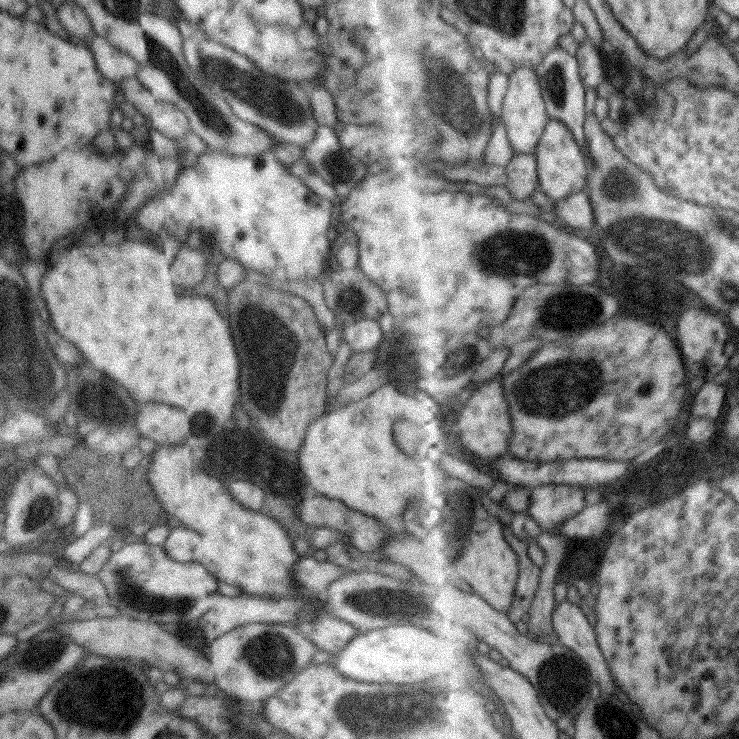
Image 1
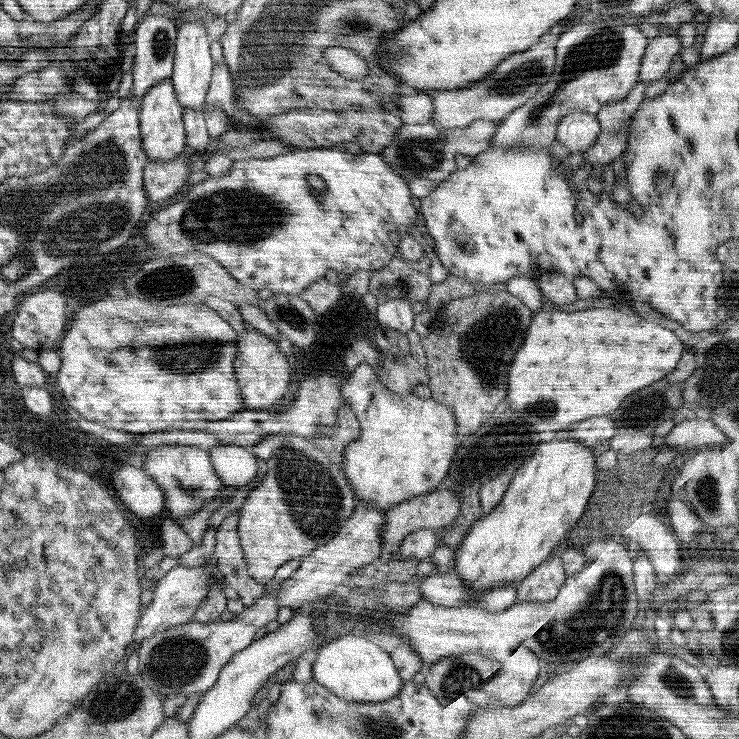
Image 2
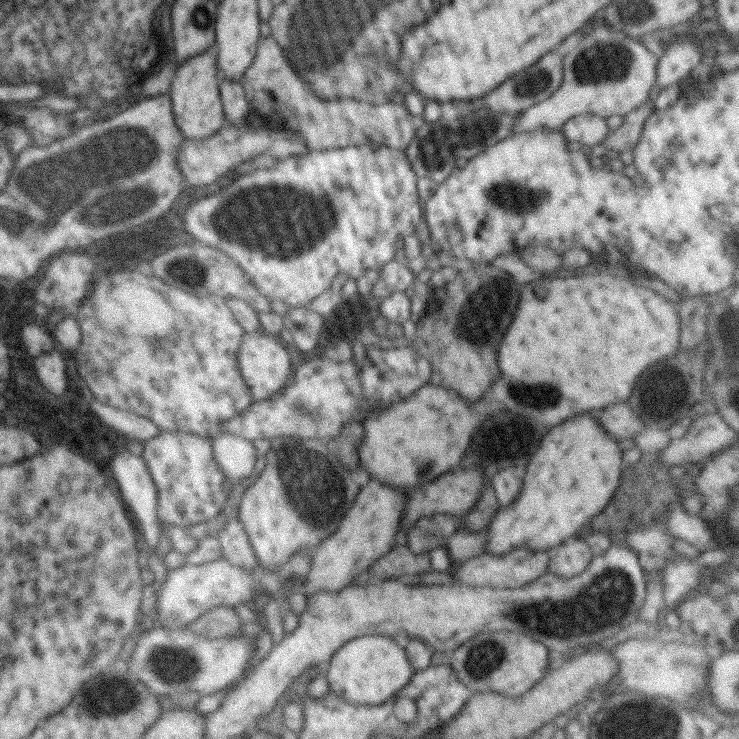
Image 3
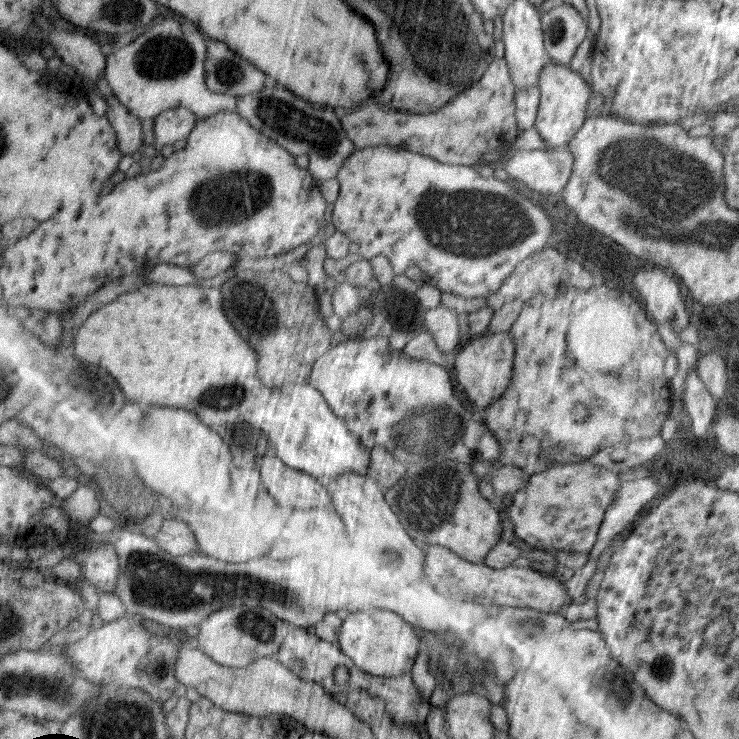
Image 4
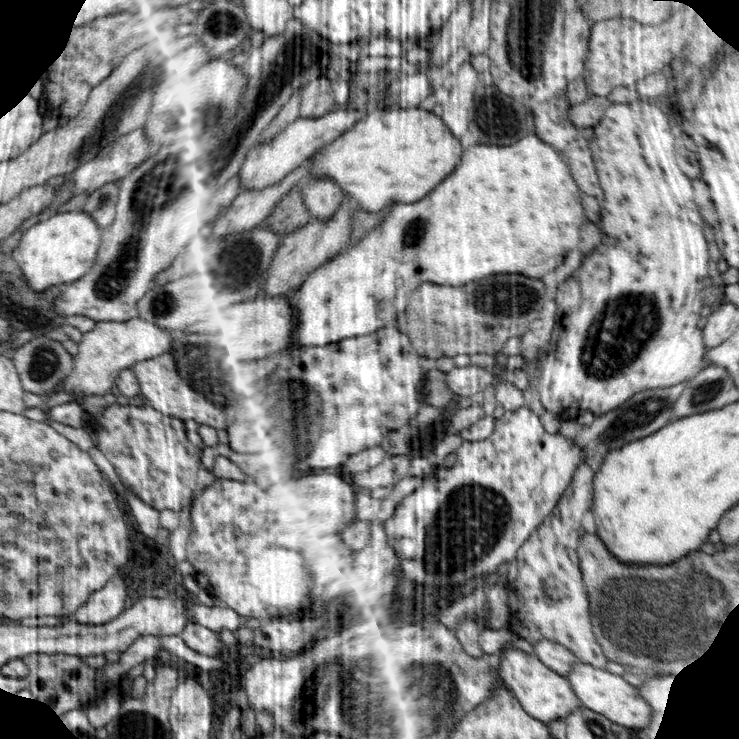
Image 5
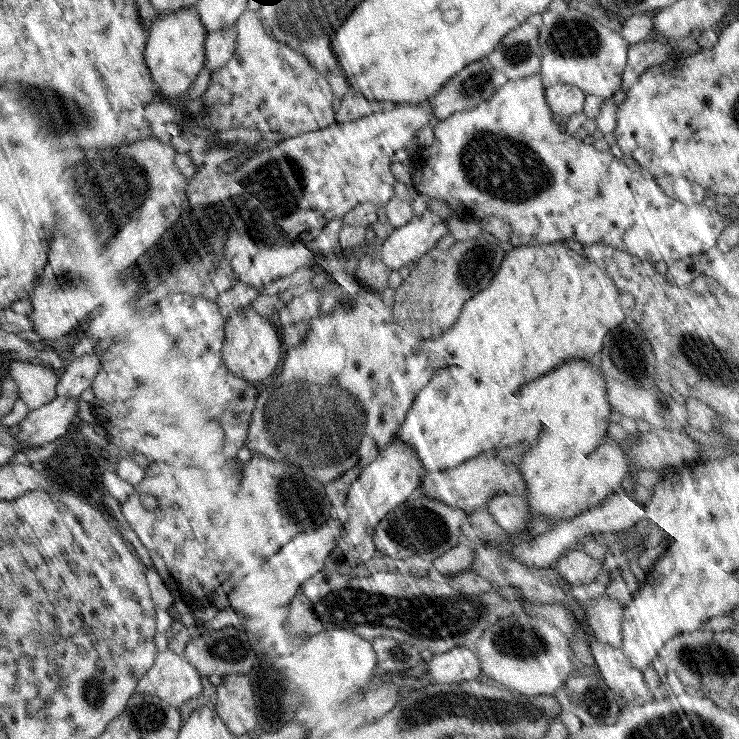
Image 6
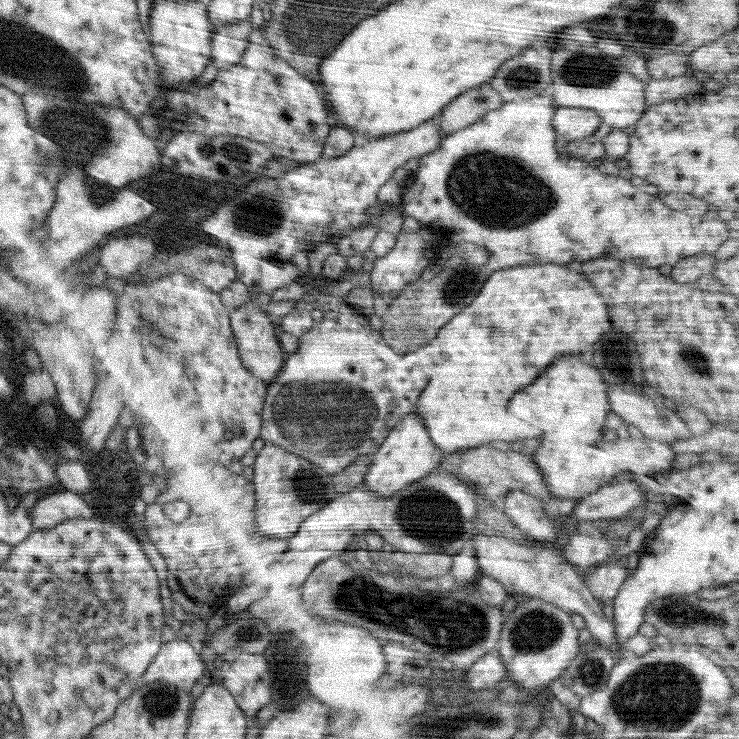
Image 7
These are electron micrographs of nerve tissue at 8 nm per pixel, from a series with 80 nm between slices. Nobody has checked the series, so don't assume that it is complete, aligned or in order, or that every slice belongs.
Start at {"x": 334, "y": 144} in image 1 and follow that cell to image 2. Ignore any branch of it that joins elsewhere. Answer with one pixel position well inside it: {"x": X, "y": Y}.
{"x": 424, "y": 154}

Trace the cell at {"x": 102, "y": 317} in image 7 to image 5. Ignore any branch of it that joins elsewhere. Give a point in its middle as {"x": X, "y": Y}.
{"x": 215, "y": 618}

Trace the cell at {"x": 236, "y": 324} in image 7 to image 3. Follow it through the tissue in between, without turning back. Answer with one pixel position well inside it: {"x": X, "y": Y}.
{"x": 266, "y": 363}

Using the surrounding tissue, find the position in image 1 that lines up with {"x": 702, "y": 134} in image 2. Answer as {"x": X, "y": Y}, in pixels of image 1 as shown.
{"x": 24, "y": 72}

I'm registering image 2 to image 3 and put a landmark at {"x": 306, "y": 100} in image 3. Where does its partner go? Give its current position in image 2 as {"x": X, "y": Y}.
{"x": 262, "y": 112}

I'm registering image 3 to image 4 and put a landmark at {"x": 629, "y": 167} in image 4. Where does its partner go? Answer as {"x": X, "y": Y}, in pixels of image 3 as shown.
{"x": 120, "y": 160}

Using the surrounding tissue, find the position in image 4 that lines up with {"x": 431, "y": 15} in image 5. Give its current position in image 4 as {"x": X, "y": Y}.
{"x": 33, "y": 482}

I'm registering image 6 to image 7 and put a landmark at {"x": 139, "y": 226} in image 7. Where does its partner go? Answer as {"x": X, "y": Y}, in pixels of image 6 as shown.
{"x": 131, "y": 267}

